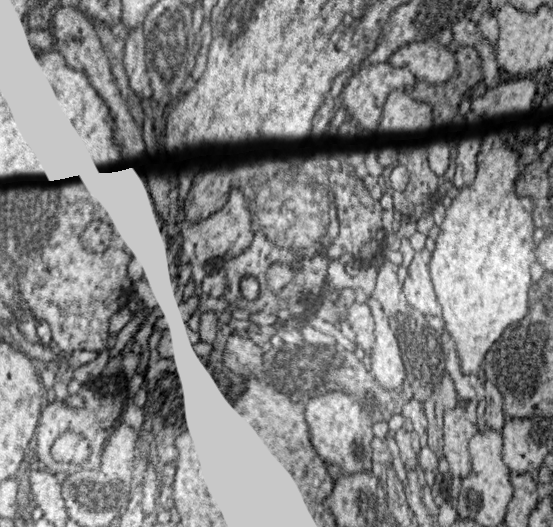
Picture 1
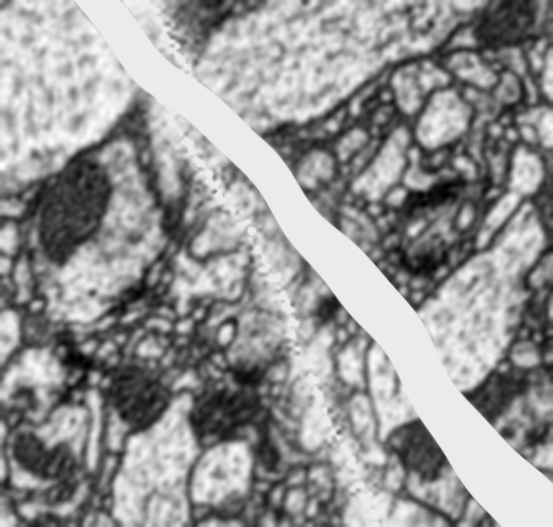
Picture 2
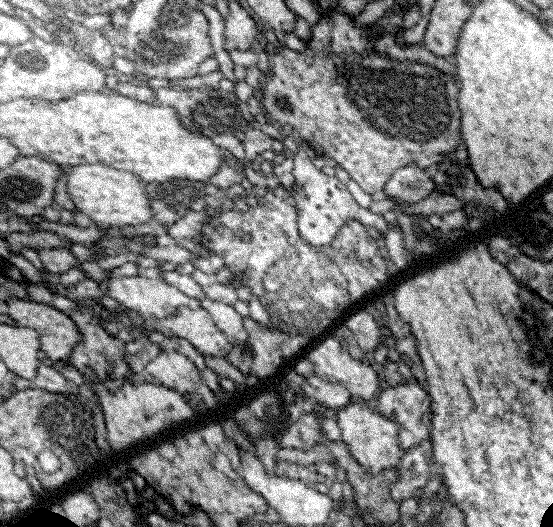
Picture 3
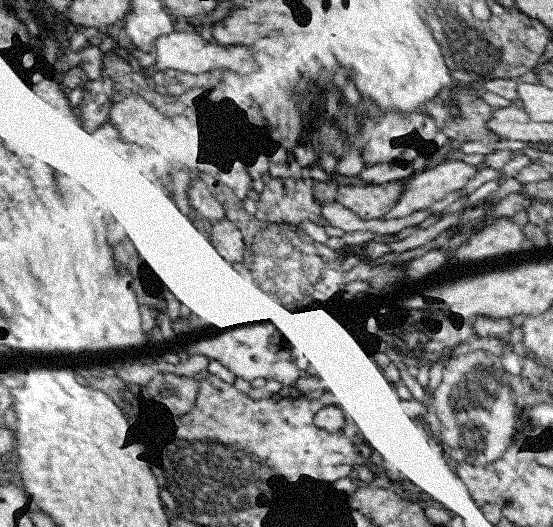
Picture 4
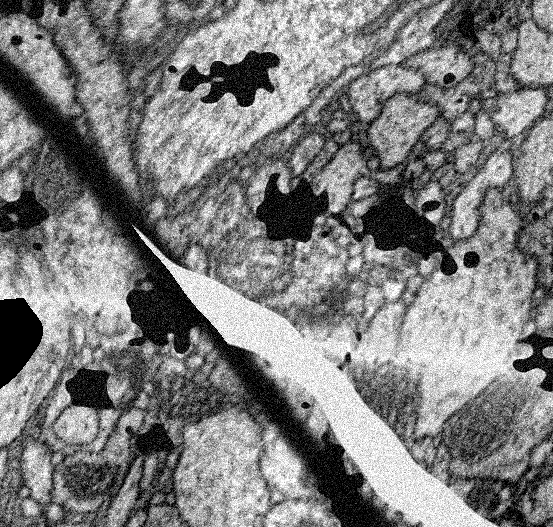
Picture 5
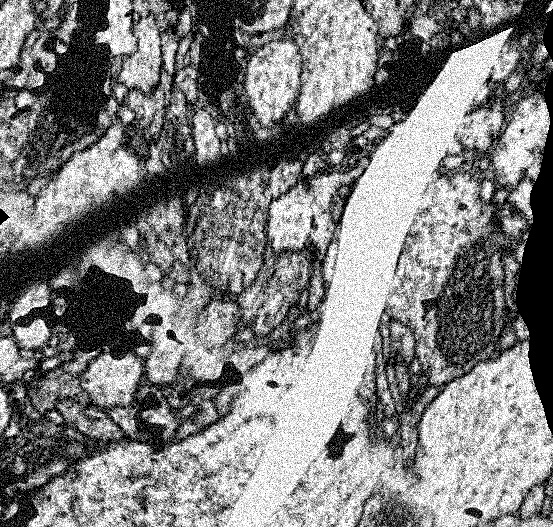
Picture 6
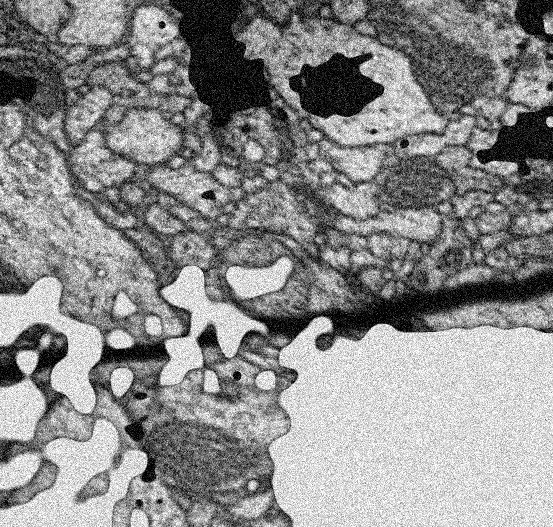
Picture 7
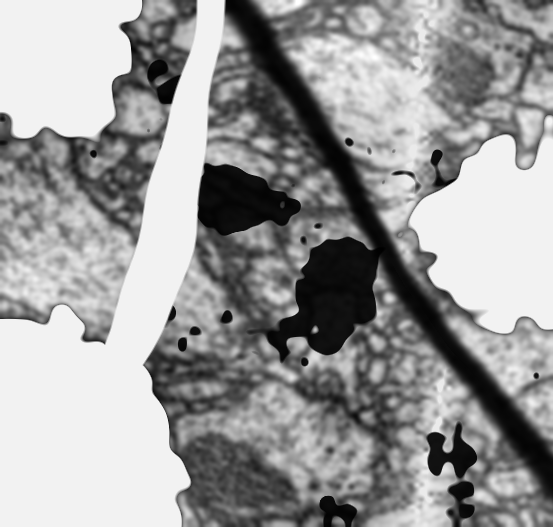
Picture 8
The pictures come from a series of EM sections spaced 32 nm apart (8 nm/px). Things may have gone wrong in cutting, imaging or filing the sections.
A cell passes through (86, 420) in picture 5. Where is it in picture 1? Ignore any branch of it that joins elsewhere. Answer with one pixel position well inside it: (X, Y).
(70, 447)

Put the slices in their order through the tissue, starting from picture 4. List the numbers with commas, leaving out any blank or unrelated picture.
4, 3, 6, 8, 2, 7, 1, 5

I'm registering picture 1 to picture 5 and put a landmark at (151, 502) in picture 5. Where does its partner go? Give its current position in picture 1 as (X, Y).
(158, 519)

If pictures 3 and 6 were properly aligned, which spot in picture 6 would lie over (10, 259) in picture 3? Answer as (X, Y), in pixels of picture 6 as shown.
(185, 10)

